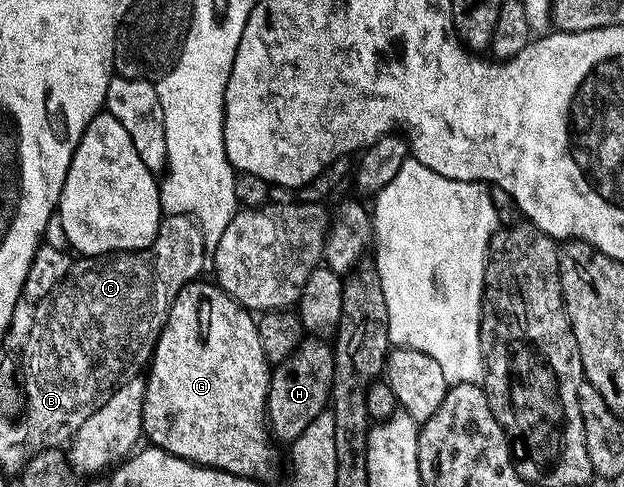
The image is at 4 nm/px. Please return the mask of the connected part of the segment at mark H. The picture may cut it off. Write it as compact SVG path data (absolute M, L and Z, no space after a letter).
M306 338L298 345L298 349L286 360L281 360L271 371L269 394L266 399L267 423L271 435L285 444L295 441L302 430L327 409L329 405L330 387L334 384L334 349L322 338Z

